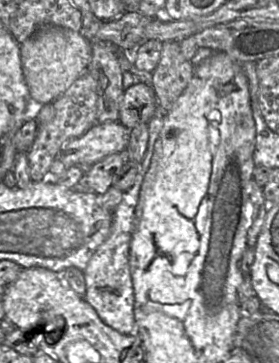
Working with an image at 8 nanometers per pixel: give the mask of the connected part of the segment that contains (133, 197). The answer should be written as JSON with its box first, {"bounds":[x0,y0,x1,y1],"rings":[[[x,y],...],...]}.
{"bounds":[84,111,163,334],"rings":[[[158,111],[148,125],[148,145],[145,156],[139,164],[139,172],[133,186],[123,194],[121,203],[112,213],[109,236],[92,255],[84,272],[86,286],[85,301],[92,306],[100,319],[107,326],[121,334],[131,334],[135,329],[134,289],[130,275],[129,251],[133,232],[134,213],[139,200],[139,192],[144,176],[149,168],[155,142],[163,125],[163,113]]]}

